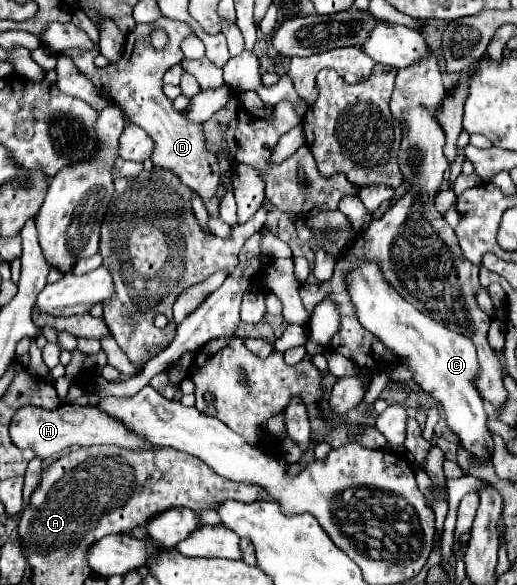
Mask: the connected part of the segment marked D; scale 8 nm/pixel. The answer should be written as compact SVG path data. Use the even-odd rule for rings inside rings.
M161 17L153 24L137 24L135 30L129 32L127 48L123 50L123 58L119 60L119 64L111 64L111 66L105 66L105 68L95 68L93 58L99 52L97 48L95 50L71 48L71 50L65 50L63 54L73 58L75 66L95 84L95 88L103 96L113 98L123 108L123 112L127 116L131 116L131 122L141 126L153 138L153 142L155 142L155 150L151 154L153 164L175 172L191 190L195 190L201 198L207 200L215 194L215 190L219 186L217 156L207 150L205 134L201 130L201 124L189 122L183 112L173 108L173 102L161 90L163 74L171 66L175 66L183 60L179 44L189 34L191 34L191 28L187 26L187 23ZM157 28L165 30L167 36L169 36L169 42L163 50L153 50L153 46L149 44L149 34Z

